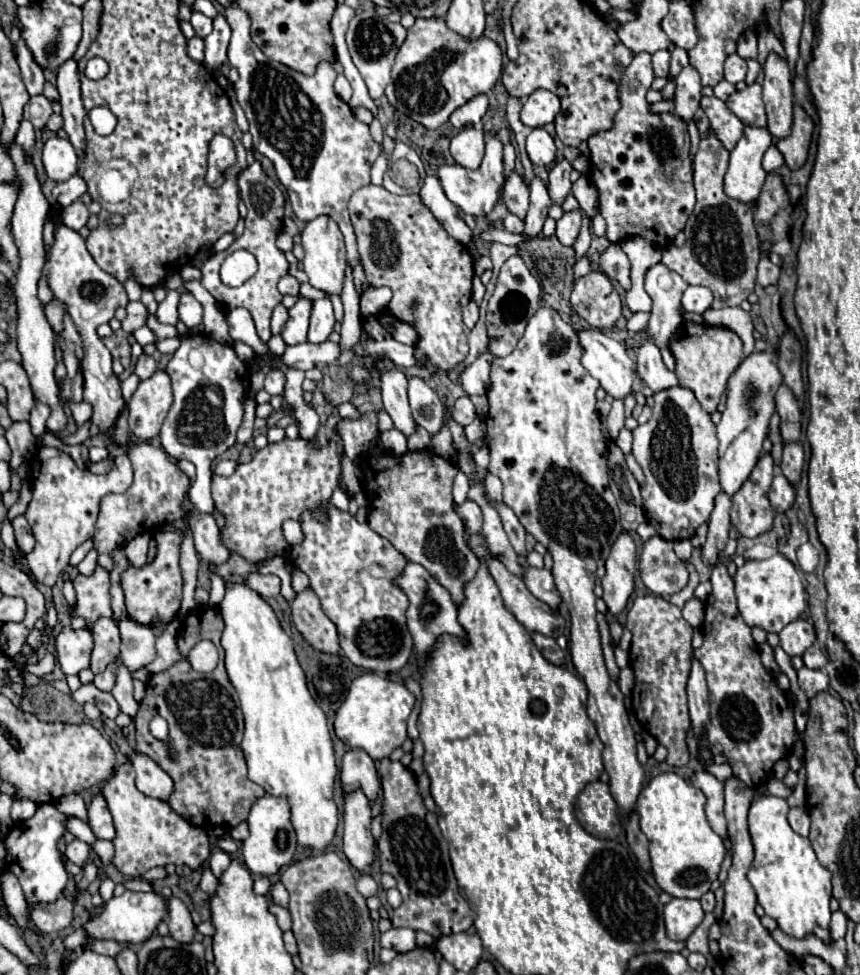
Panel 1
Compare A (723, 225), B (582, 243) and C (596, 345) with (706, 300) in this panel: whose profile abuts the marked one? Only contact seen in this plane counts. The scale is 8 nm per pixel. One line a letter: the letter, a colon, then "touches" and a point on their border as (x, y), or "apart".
A: touches (705, 287)
B: apart
C: apart

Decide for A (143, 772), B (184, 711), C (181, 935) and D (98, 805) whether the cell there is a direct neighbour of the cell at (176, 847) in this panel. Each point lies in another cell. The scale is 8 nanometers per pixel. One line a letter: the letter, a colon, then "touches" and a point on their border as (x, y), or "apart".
A: touches (139, 789)
B: touches (185, 819)
C: apart
D: touches (111, 815)

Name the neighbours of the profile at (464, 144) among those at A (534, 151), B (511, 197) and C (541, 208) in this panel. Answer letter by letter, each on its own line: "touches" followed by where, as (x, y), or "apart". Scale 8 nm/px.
A: apart
B: apart
C: apart

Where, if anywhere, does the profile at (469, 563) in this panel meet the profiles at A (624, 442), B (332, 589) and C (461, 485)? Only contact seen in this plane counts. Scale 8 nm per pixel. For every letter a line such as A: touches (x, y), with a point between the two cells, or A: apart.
A: apart
B: touches (388, 540)
C: touches (452, 490)

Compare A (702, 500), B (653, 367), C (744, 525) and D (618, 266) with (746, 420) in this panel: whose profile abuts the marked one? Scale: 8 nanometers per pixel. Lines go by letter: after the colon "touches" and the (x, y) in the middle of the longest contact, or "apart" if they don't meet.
A: touches (718, 457)
B: apart
C: touches (749, 474)
D: apart

